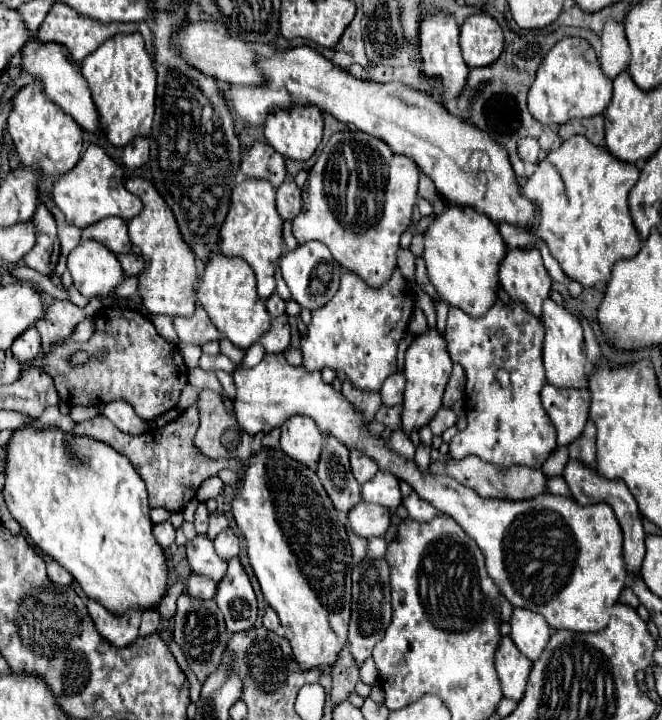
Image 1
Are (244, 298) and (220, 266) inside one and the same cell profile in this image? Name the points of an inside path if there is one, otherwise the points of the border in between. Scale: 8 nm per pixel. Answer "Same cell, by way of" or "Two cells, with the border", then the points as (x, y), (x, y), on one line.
Same cell, by way of (232, 302)

